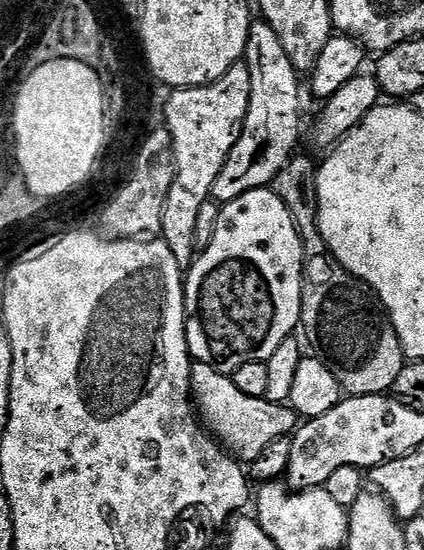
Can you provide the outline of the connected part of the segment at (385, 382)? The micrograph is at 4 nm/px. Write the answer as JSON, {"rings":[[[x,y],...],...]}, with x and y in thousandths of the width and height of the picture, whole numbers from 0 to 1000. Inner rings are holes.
{"rings":[[[729,460],[717,473],[712,509],[712,560],[708,593],[726,622],[745,629],[743,642],[788,676],[804,711],[823,718],[903,716],[922,711],[939,691],[939,676],[958,662],[958,645],[913,569],[877,527],[849,507],[821,496],[781,462]]]}

